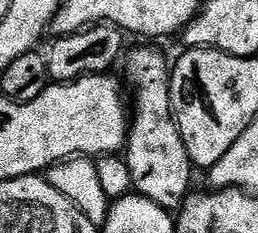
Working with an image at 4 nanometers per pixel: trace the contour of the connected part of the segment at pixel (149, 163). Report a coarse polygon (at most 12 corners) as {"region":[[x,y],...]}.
{"region":[[126,53],[131,187],[178,210],[193,165],[171,112],[169,60]]}

